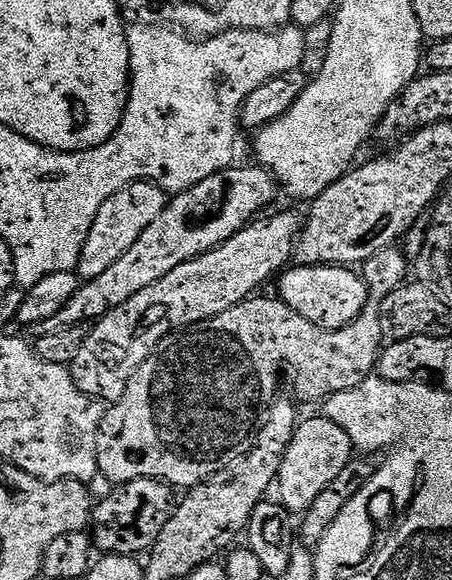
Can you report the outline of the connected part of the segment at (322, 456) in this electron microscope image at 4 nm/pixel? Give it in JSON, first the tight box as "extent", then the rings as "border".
{"extent":[275,417,355,513],"border":[[[324,417],[318,419],[302,418],[298,422],[295,433],[291,437],[291,445],[287,445],[287,453],[283,457],[283,465],[277,474],[275,495],[282,507],[290,513],[308,512],[310,505],[347,469],[349,460],[354,458],[355,448],[353,435],[335,421]]]}

